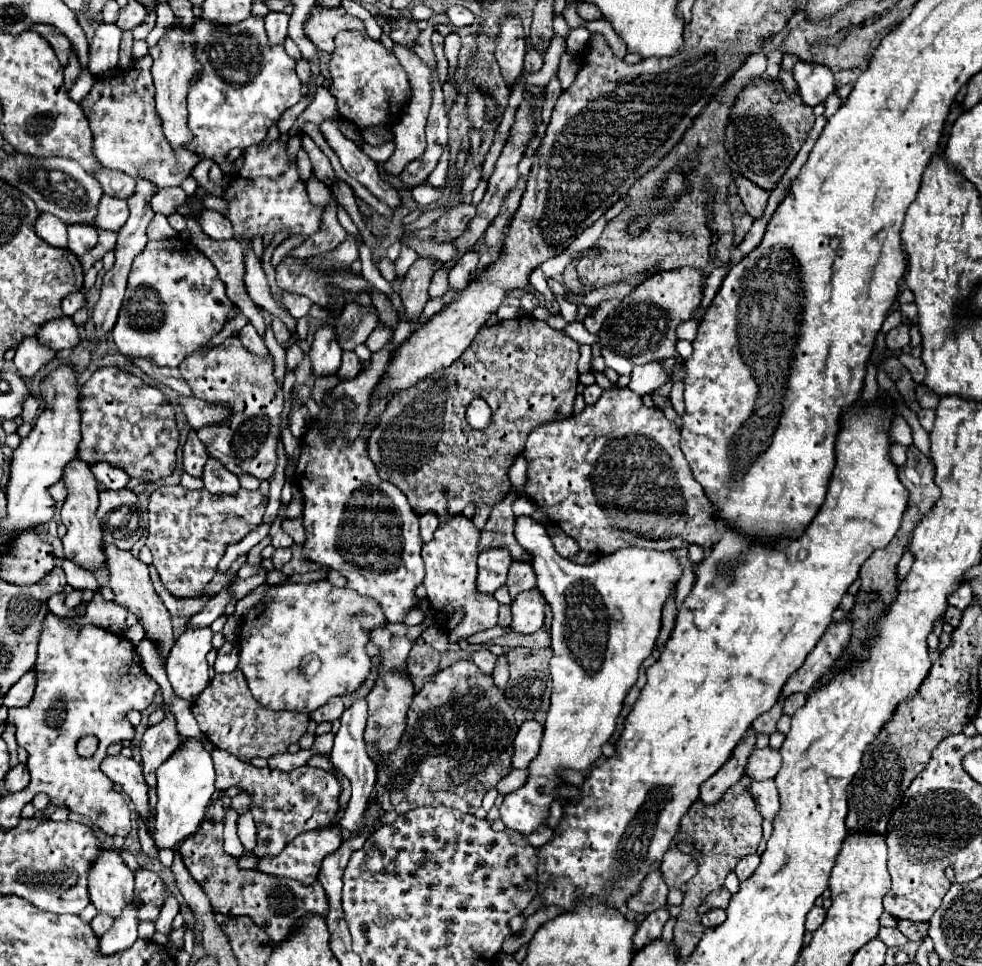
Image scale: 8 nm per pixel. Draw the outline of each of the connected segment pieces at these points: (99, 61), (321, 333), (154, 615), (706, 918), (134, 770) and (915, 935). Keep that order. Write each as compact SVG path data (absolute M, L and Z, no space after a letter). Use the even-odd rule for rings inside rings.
M100 25L89 44L89 72L103 74L105 70L113 70L117 66L121 28L111 25Z
M319 326L315 330L315 340L309 350L311 358L311 374L315 378L319 376L333 376L339 370L341 364L341 346L337 344L335 330L329 326Z
M105 544L105 556L107 556L107 568L109 568L109 588L115 594L115 602L127 606L129 612L133 612L139 618L141 626L145 628L145 638L157 646L157 650L165 662L175 644L175 638L173 638L173 628L171 628L171 616L169 616L165 604L161 602L161 598L153 590L153 584L149 578L149 568L139 558L135 558L131 552L119 550L113 544Z
M715 908L715 910L709 910L709 912L705 912L703 914L703 918L701 918L701 924L705 926L705 928L713 928L713 926L719 926L721 922L725 922L725 910L721 910L721 908Z
M123 754L117 756L105 756L101 762L101 772L115 784L123 788L125 794L129 794L131 802L139 810L141 818L147 818L147 784L141 774L141 764L133 758L127 758Z
M899 920L897 928L901 930L901 934L915 942L915 940L923 940L927 936L927 930L929 930L929 922L913 922L913 920Z

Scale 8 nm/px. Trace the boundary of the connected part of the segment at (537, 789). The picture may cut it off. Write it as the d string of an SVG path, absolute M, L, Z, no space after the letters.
M529 516L517 518L515 538L523 550L533 552L533 570L539 590L553 610L551 626L551 708L539 756L529 764L527 784L507 794L499 812L509 830L535 832L545 824L555 786L563 784L559 770L587 770L601 756L601 746L611 738L623 698L637 682L643 660L651 654L661 630L663 606L673 594L683 570L671 552L623 548L591 564L573 564L561 558L545 526Z

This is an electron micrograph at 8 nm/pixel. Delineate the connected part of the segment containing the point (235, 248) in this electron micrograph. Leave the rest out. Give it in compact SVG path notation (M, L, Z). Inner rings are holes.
M191 216L187 218L187 226L189 226L191 242L215 264L215 268L219 270L221 280L227 284L229 300L241 310L241 314L245 314L249 318L249 322L255 326L258 334L263 337L266 329L263 316L257 310L257 306L251 302L251 298L247 296L247 290L245 290L245 284L243 284L243 270L245 268L243 268L243 250L241 250L239 242L211 240L209 236L203 234L203 230L199 228L199 222L193 220Z

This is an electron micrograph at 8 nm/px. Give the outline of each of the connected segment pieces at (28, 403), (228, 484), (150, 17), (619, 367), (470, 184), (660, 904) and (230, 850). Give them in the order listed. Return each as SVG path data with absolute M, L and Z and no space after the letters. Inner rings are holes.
M29 396L25 400L25 404L23 404L23 414L21 414L23 422L33 422L35 416L37 416L37 408L39 408L39 400L33 398L33 396Z
M209 458L205 464L205 474L203 474L203 484L205 490L217 496L235 496L239 492L239 478L235 474L229 474L221 462L215 458Z
M149 12L147 16L145 16L145 20L137 26L137 28L133 28L133 36L135 36L135 40L143 40L153 28L155 28L155 12Z
M599 344L601 347L601 354L608 368L615 370L619 375L631 374L634 365L628 358L615 354L615 352L609 350L605 345Z
M481 162L477 168L473 168L473 170L465 176L463 188L461 188L461 196L465 196L467 192L473 192L473 190L477 188L477 184L479 184L479 180L481 180L481 170L483 170L483 162Z
M653 872L653 874L647 874L645 878L645 886L641 888L641 894L635 894L627 908L635 914L651 914L655 910L661 910L667 906L667 886L661 878L661 872Z
M231 808L227 810L227 822L225 822L225 852L237 860L245 856L245 848L237 836L237 812Z

